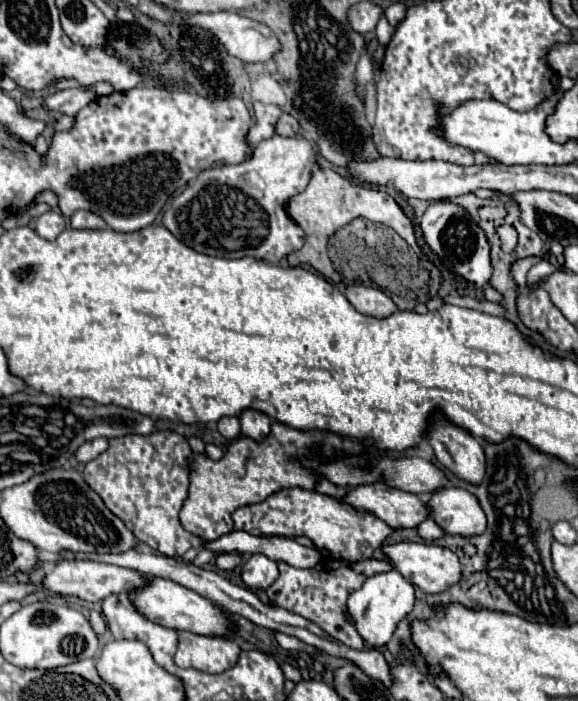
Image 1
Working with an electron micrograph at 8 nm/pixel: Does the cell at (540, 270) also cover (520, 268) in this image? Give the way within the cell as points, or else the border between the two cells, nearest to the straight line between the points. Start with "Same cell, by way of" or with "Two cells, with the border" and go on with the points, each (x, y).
Two cells, with the border (528, 287), (527, 275), (530, 271), (530, 268), (534, 265), (534, 262), (536, 260)

